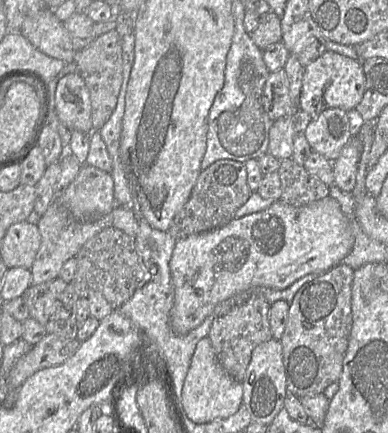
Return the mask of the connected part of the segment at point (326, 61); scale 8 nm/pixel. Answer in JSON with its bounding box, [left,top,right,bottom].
[299,51,365,118]

